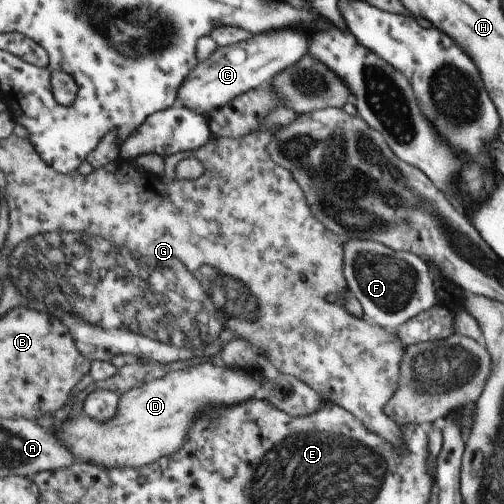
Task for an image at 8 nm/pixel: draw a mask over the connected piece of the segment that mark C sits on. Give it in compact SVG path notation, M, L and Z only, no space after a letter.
M283 29L255 35L248 41L243 41L228 47L219 47L207 60L199 64L189 73L185 82L181 84L178 99L191 110L207 117L211 111L216 111L232 103L238 96L246 92L257 90L266 84L271 84L273 78L281 71L292 67L309 52L309 36L301 29Z

